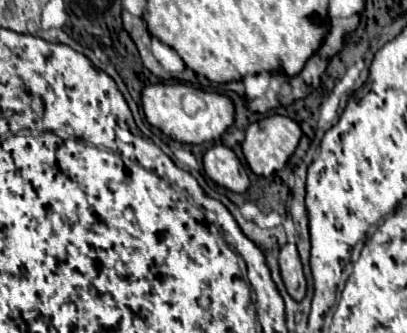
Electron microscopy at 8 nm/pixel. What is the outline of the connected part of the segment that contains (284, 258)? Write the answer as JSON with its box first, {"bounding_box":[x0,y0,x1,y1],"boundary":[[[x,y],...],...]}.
{"bounding_box":[278,243,306,301],"boundary":[[[286,243],[280,249],[278,263],[280,263],[280,275],[282,275],[282,281],[284,281],[288,295],[294,301],[302,301],[304,295],[306,295],[306,279],[304,279],[304,273],[302,273],[302,263],[300,263],[296,245]]]}

